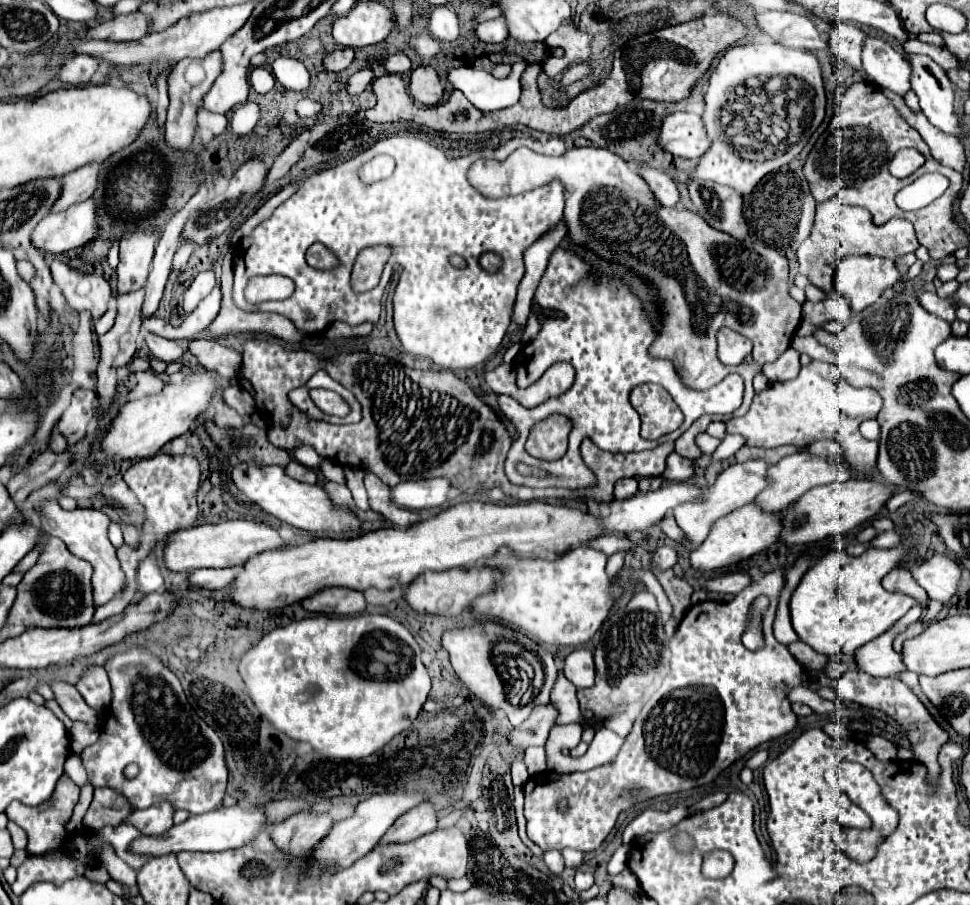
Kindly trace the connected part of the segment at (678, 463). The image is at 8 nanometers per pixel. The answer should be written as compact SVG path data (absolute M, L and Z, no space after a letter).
M673 452L667 458L667 468L665 468L662 477L667 482L671 482L671 480L689 480L693 476L693 472L695 472L693 470L693 460Z

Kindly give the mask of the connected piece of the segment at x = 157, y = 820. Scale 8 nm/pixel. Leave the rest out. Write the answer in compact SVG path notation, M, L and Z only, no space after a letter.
M163 802L163 804L151 806L147 810L137 810L135 816L131 816L131 820L127 820L127 824L135 824L135 828L139 828L139 832L143 832L143 834L159 836L173 826L173 814L175 814L175 808L171 808L171 804L167 804L167 802Z

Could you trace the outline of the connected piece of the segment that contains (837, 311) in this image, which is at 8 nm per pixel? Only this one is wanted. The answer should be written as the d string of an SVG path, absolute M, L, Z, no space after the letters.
M833 290L833 292L829 292L829 298L823 302L815 302L815 304L805 302L801 316L803 316L803 322L815 324L815 326L821 326L831 320L847 324L851 318L851 308L845 302L845 298Z

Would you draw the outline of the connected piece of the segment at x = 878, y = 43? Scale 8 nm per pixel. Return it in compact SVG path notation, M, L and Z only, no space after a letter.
M869 38L865 42L863 68L877 86L889 88L891 92L901 96L905 96L905 92L911 90L911 68L907 60L881 38Z

